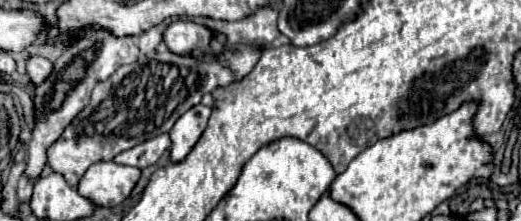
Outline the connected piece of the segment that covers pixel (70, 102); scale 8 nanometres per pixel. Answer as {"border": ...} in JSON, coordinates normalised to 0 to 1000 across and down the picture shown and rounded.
{"border":[[[179,131],[171,140],[155,186],[148,186],[144,204],[136,204],[132,222],[121,231],[121,249],[106,276],[102,321],[94,339],[94,357],[86,357],[86,376],[67,394],[67,575],[63,575],[63,611],[56,638],[56,674],[52,674],[52,756],[48,756],[48,792],[60,828],[67,828],[90,738],[90,701],[86,683],[117,620],[121,584],[140,548],[140,529],[171,466],[175,412],[179,394],[202,357],[209,357],[209,339],[217,339],[217,321],[225,321],[225,303],[240,294],[240,285],[259,285],[267,258],[267,213],[259,195],[259,167],[225,167],[213,140],[202,131]]]}

